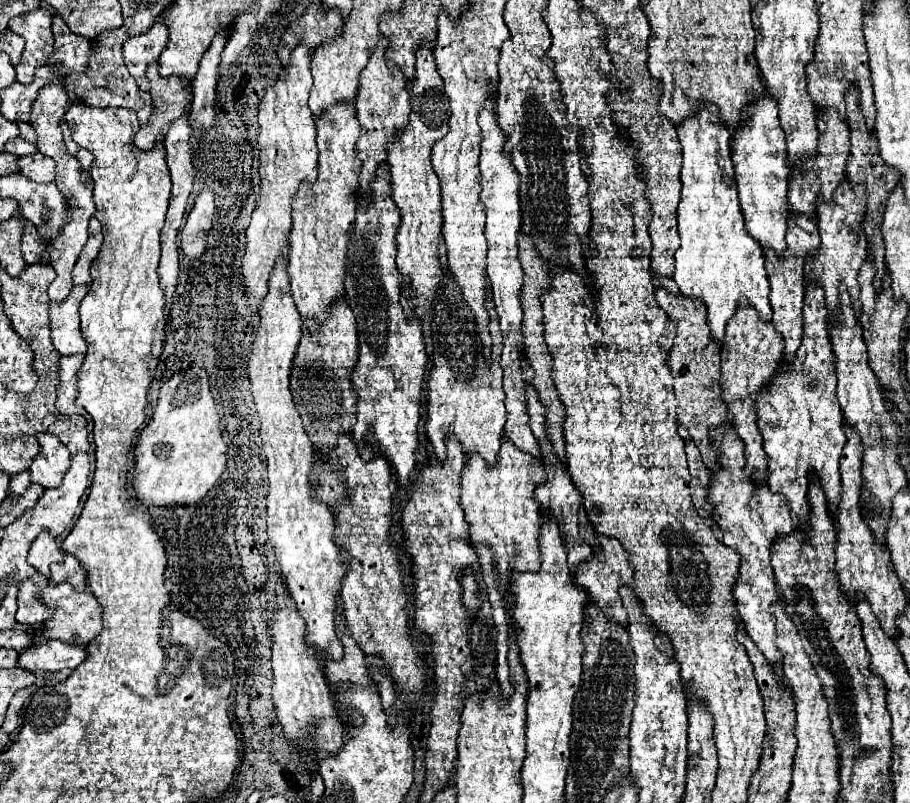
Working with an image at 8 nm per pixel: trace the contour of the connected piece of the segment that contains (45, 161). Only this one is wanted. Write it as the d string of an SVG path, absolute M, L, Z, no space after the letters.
M43 153L35 155L25 155L19 159L21 173L37 183L49 183L55 179L55 165L51 157L45 157Z

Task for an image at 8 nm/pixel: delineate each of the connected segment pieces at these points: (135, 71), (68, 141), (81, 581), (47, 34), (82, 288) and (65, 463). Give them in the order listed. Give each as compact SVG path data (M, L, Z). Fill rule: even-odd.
M163 15L157 17L157 21L153 23L153 27L147 33L135 35L125 41L123 59L139 87L143 87L143 89L149 87L149 83L145 81L145 69L151 61L155 61L159 57L159 53L165 49L167 41L169 41L169 29L165 27Z
M63 121L63 125L61 125L61 129L63 129L63 139L65 139L65 145L67 145L67 151L69 151L73 157L77 157L77 161L79 161L81 169L89 171L91 161L93 161L93 155L91 155L87 149L83 149L83 147L77 147L77 145L75 145L75 141L71 139L71 131L69 131L69 127L67 127L67 123L65 123L65 121Z
M69 553L65 555L65 561L61 563L61 573L59 577L51 577L53 583L71 583L75 589L85 591L87 589L87 573L81 565L81 561L77 561L77 557L71 557Z
M39 7L33 13L9 21L9 29L27 41L21 63L17 65L17 81L31 83L35 69L45 65L49 53L53 53L55 37L51 33L51 19L53 15L49 13L49 9Z
M75 285L63 303L49 301L51 339L61 355L87 353L87 343L79 329L79 303L87 293L87 285Z
M39 433L37 441L39 441L39 453L29 469L31 481L39 483L45 489L57 487L61 485L61 479L69 469L71 453L57 437L49 433Z

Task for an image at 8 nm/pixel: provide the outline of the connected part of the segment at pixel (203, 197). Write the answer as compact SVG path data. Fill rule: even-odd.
M203 189L195 199L195 205L187 215L185 227L181 231L181 251L187 259L199 259L205 253L205 239L211 229L213 213L213 193L209 189Z

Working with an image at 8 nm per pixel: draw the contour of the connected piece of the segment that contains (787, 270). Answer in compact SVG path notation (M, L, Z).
M789 213L789 227L787 227L787 249L783 255L783 261L777 259L773 251L765 251L765 267L767 277L771 285L769 301L773 309L773 327L785 341L785 363L791 363L795 357L795 351L799 349L799 341L803 337L803 321L801 321L801 309L803 309L803 295L805 295L805 263L811 251L819 249L819 233L817 233L817 217L807 215L795 215Z

